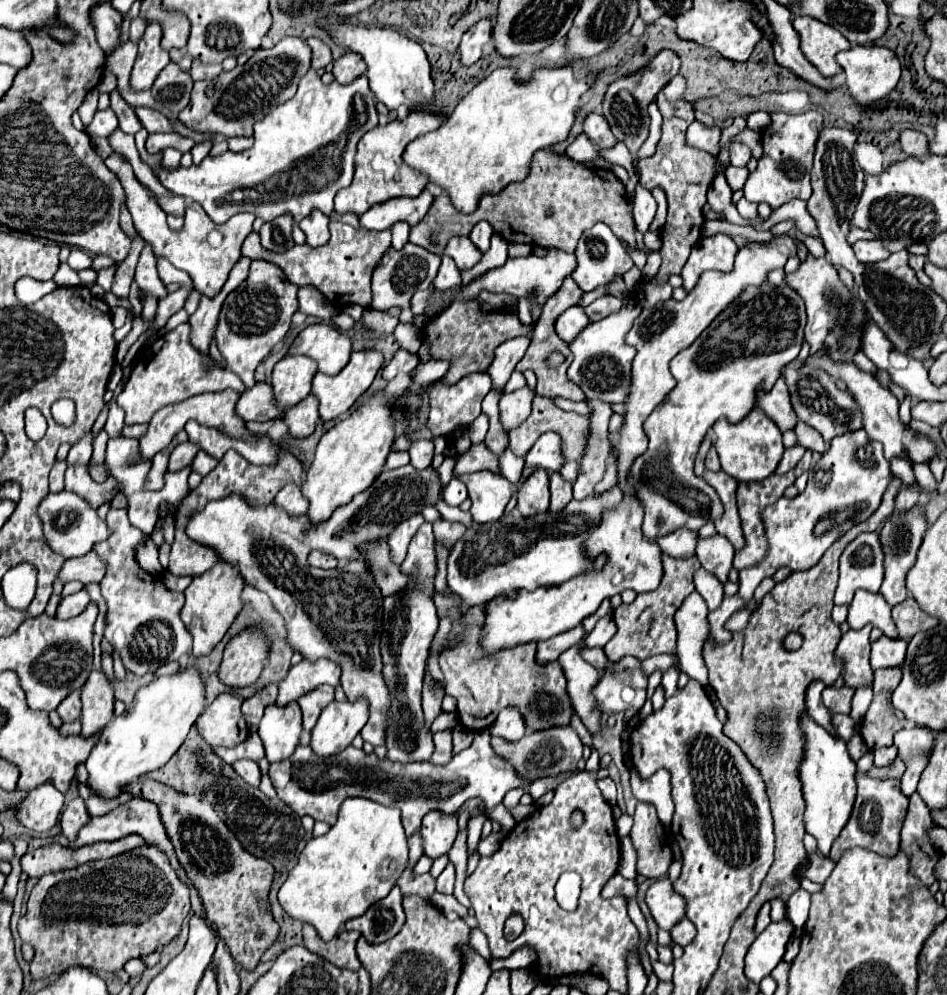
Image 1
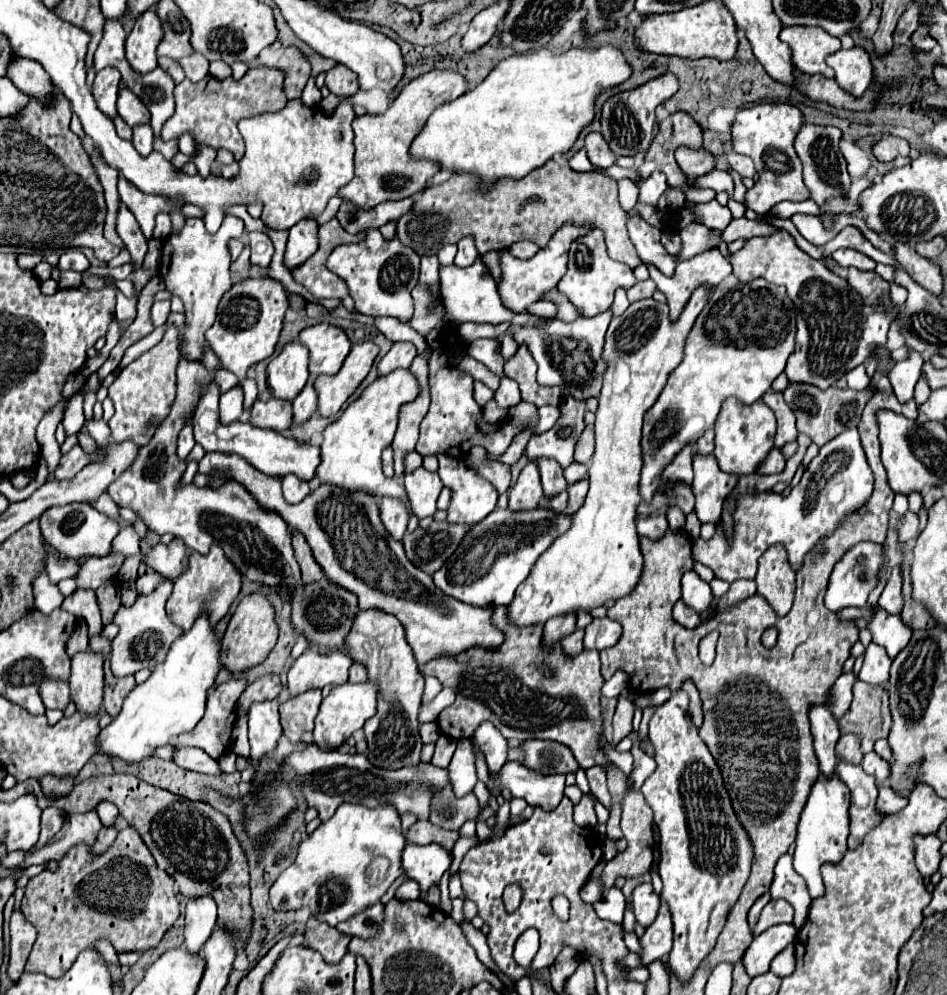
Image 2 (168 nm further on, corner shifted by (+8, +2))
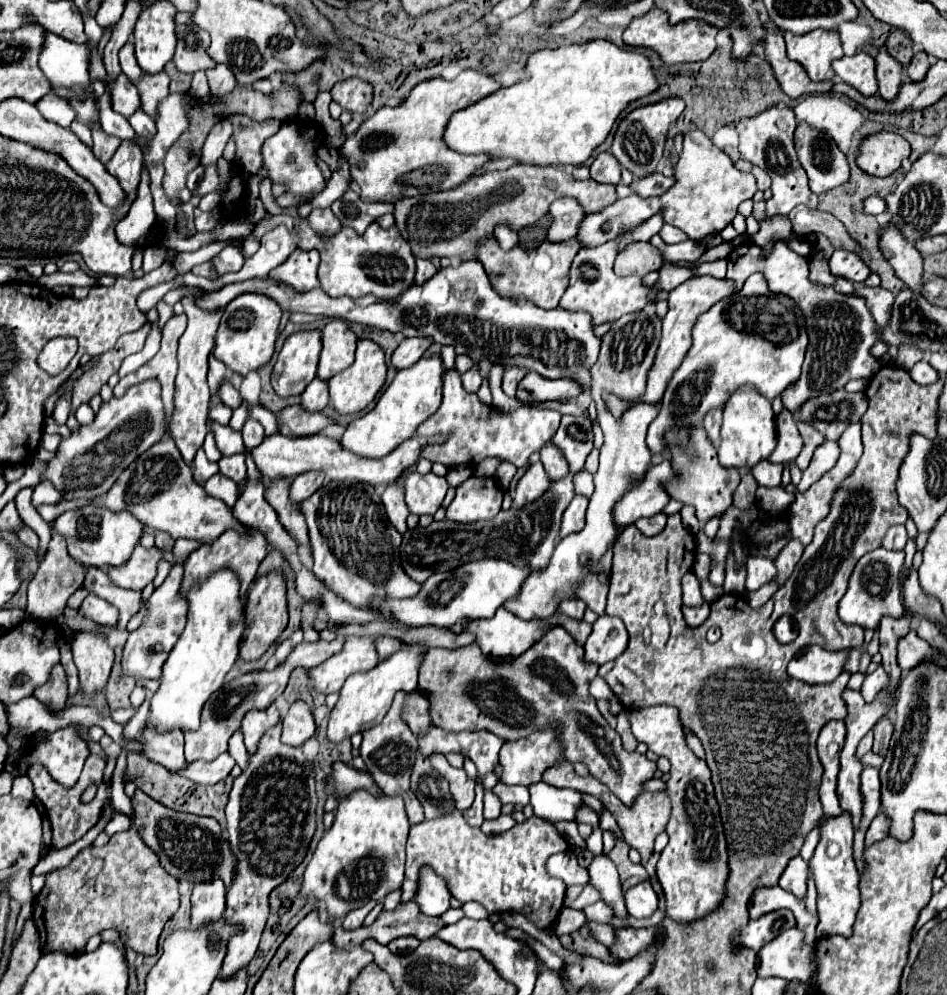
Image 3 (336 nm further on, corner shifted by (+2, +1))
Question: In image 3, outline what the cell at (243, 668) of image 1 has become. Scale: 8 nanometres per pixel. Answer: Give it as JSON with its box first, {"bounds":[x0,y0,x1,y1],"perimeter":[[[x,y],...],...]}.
{"bounds":[240,573,288,661],"perimeter":[[[270,573],[266,577],[260,577],[246,599],[244,609],[244,633],[240,643],[240,659],[242,661],[256,661],[260,659],[266,649],[276,643],[276,639],[282,635],[282,631],[288,625],[288,611],[286,611],[286,583],[280,573]]]}

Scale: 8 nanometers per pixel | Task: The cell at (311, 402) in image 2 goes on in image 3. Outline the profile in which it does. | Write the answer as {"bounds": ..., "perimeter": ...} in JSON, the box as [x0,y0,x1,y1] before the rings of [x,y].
{"bounds":[300,379,328,413],"perimeter":[[[314,379],[306,389],[304,393],[300,395],[300,405],[304,409],[308,409],[308,413],[316,413],[316,411],[322,411],[326,405],[328,405],[328,385],[326,381],[322,379]]]}

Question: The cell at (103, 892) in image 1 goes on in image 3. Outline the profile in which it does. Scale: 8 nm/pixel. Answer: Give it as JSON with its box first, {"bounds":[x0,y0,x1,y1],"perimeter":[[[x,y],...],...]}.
{"bounds":[32,829,180,955],"perimeter":[[[128,829],[112,835],[104,847],[90,845],[82,849],[68,867],[46,873],[46,883],[42,891],[34,897],[32,919],[40,933],[42,953],[62,951],[68,955],[80,955],[84,953],[86,941],[92,935],[102,933],[104,929],[116,929],[126,933],[128,947],[134,949],[136,953],[156,955],[160,933],[166,921],[178,911],[178,907],[180,907],[178,881],[160,867],[158,857],[152,853],[152,849],[148,849],[148,845],[144,845],[140,835],[134,829]]]}

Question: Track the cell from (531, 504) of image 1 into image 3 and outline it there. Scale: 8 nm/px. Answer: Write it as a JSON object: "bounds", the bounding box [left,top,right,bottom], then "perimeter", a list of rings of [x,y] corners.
{"bounds":[514,463,550,507],"perimeter":[[[532,463],[528,467],[528,471],[524,473],[524,477],[518,481],[516,491],[514,491],[514,507],[524,507],[532,501],[536,501],[538,497],[542,497],[548,491],[550,479],[542,467],[542,463]]]}

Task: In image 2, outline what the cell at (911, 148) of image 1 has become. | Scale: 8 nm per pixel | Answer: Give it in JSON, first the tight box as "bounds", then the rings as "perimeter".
{"bounds":[872,136,910,162],"perimeter":[[[882,136],[878,142],[872,144],[872,154],[878,158],[878,162],[892,162],[898,156],[908,156],[910,144],[904,138],[896,136]]]}

